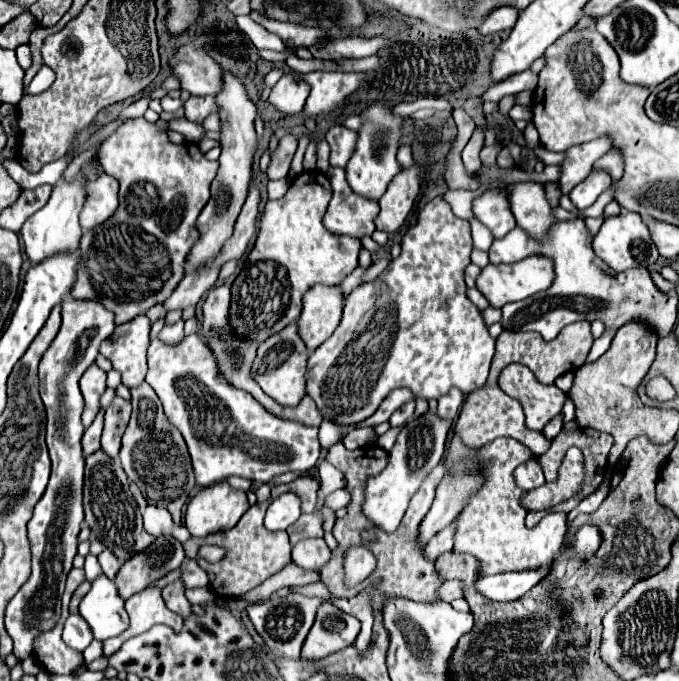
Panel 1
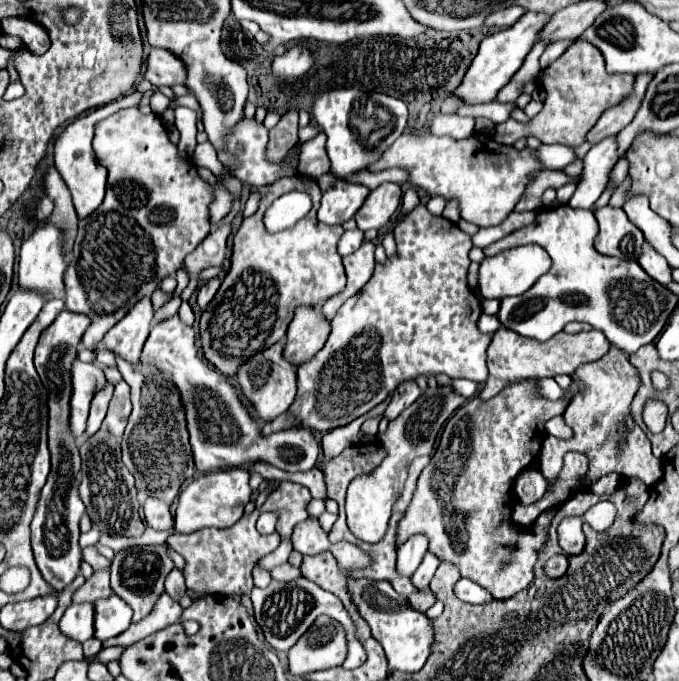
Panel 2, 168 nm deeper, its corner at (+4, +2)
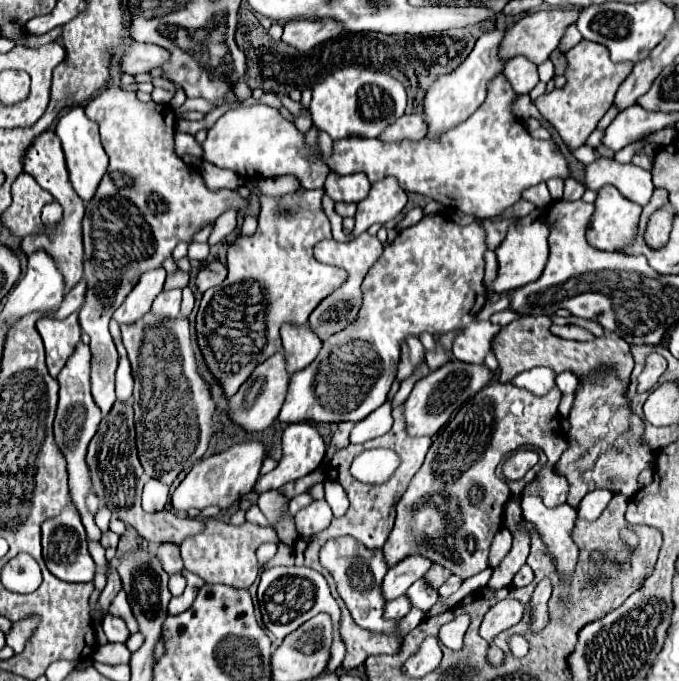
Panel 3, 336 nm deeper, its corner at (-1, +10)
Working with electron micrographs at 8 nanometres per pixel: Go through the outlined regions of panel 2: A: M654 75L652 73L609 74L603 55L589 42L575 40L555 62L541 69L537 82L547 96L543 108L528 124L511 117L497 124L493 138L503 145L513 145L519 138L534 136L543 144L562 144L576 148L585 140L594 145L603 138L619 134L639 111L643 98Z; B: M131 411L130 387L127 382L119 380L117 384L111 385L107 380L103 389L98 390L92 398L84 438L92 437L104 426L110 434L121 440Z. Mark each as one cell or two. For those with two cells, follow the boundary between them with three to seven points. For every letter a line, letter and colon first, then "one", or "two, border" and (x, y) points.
A: two, border (635, 75), (632, 89), (617, 103), (602, 112), (587, 132), (586, 139)
B: two, border (114, 385), (112, 395), (108, 401), (106, 414), (101, 422), (103, 425)

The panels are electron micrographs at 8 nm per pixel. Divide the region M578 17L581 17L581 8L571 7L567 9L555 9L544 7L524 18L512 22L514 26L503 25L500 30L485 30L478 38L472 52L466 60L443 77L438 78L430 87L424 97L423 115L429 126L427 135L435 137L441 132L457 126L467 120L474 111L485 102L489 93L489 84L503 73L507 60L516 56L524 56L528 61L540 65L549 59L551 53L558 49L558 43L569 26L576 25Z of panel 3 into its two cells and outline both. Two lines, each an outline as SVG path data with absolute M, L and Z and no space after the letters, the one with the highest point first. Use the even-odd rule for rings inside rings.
M544 7L533 13L527 14L524 18L512 22L514 26L508 25L507 32L500 46L502 59L511 60L516 56L524 56L528 61L540 65L549 59L551 53L558 49L558 43L569 26L576 25L578 17L581 17L581 8L571 7L567 9L555 9Z
M503 25L500 30L485 30L484 34L478 38L472 52L466 57L466 60L458 66L457 70L452 70L443 77L438 78L430 87L424 97L423 115L429 126L427 135L435 137L441 132L457 126L460 122L467 120L474 111L485 102L489 93L489 84L503 73L506 65L505 59L502 59L500 46L507 32L507 26Z

